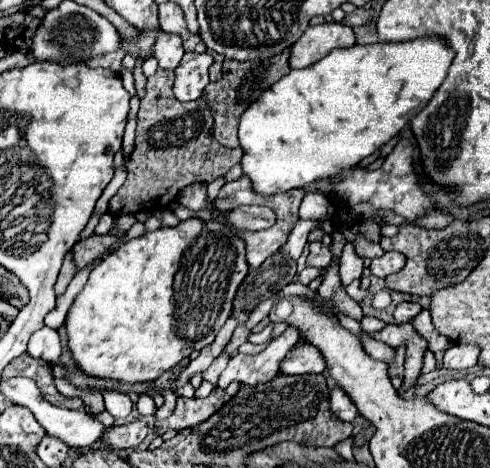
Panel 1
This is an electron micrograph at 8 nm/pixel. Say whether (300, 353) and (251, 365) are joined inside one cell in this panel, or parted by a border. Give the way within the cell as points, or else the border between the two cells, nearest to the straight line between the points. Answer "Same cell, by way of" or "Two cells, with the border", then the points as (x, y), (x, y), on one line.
Two cells, with the border (279, 374), (280, 361), (283, 360), (283, 358), (291, 351), (292, 345), (295, 345), (298, 341), (301, 340)

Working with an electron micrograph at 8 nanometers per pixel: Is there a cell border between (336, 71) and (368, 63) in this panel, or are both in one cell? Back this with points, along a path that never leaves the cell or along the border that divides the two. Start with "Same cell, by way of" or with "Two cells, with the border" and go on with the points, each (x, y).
Same cell, by way of (352, 67)

